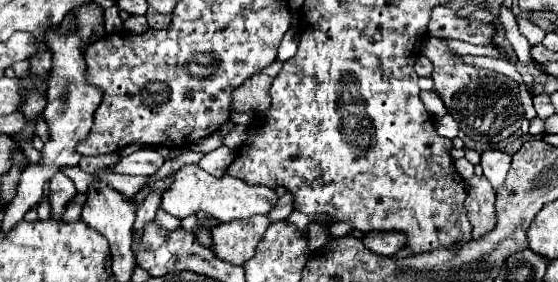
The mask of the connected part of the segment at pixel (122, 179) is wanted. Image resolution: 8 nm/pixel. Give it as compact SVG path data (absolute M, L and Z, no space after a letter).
M105 173L105 175L99 175L101 181L109 183L111 187L115 187L117 191L121 191L123 195L137 195L137 191L141 191L141 187L147 185L149 177L135 177L135 175L123 175L123 173Z

